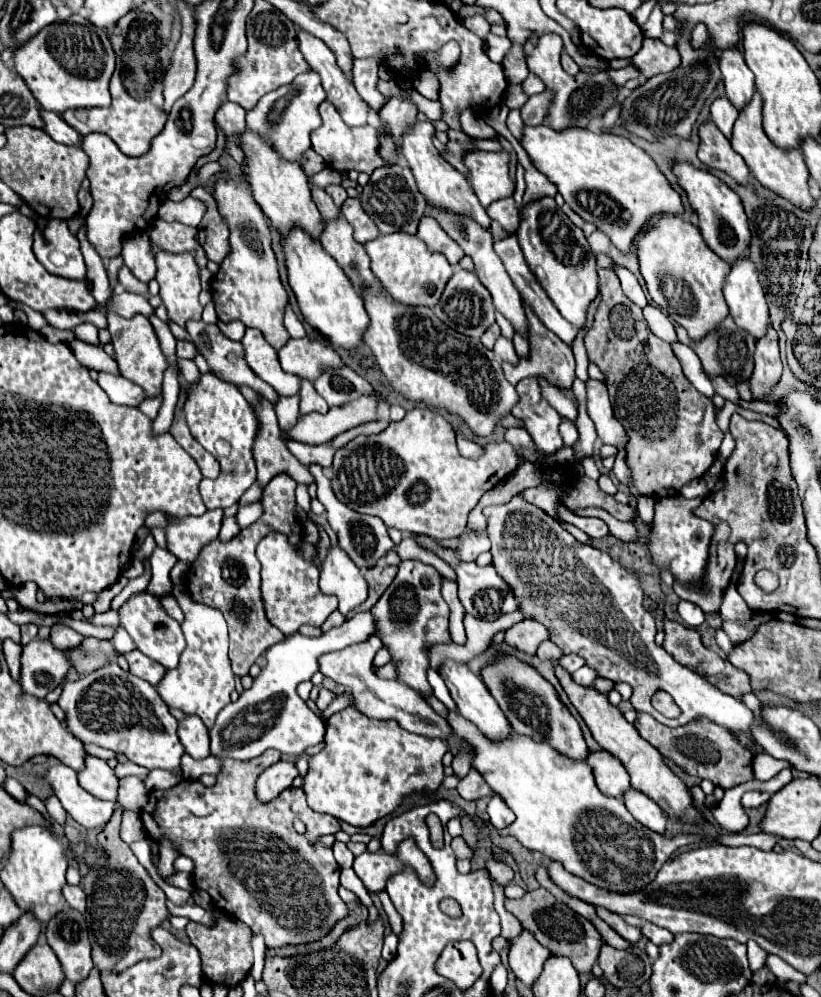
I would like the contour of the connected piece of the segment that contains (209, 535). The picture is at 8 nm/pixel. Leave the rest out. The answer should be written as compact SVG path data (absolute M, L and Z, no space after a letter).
M222 509L206 511L202 517L182 517L170 523L166 529L168 551L172 551L178 561L194 561L200 555L200 547L218 537L222 523Z

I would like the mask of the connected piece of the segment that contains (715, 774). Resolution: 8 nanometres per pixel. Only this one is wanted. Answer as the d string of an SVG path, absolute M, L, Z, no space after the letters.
M638 713L636 729L666 759L672 759L678 767L682 767L690 775L698 775L700 779L710 779L716 787L732 789L740 783L754 779L752 755L742 745L738 745L728 731L724 731L720 725L716 725L708 719L698 719L688 725L670 729L670 727L664 727L662 723L658 723L652 715Z

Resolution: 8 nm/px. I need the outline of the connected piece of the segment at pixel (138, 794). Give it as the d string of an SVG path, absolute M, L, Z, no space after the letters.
M124 777L120 779L118 787L118 803L124 809L140 813L144 809L144 803L148 803L148 791L138 777Z

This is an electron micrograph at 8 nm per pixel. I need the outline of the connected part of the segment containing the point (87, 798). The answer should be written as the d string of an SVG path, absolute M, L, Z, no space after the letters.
M54 765L48 769L46 779L54 789L54 795L60 799L62 807L86 829L104 827L114 811L112 801L102 801L84 791L76 779L76 771L66 765Z

